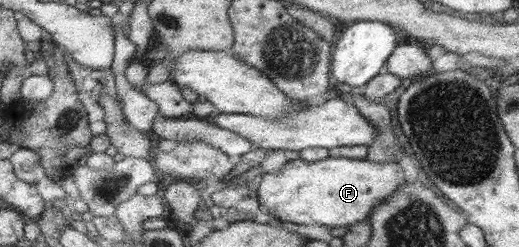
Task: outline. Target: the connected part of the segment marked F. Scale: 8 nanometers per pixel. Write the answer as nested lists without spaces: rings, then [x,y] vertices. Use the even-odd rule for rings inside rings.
[[[327,157],[317,162],[301,159],[287,161],[273,173],[263,173],[254,191],[257,204],[281,222],[317,224],[327,229],[349,227],[365,220],[372,208],[392,194],[403,179],[395,162]]]

